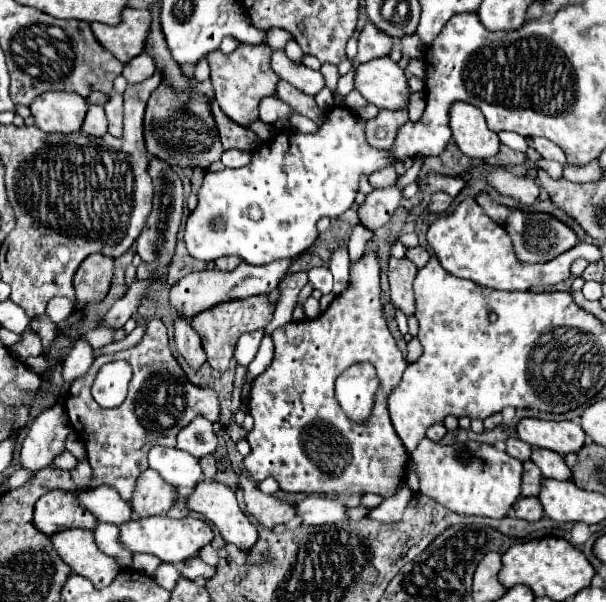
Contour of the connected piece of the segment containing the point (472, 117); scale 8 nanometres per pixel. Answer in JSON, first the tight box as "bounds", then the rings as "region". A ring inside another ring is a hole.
{"bounds":[449,102,499,158],"region":[[[453,102],[449,108],[449,126],[459,150],[469,158],[491,158],[499,150],[499,138],[485,124],[479,108],[465,102]]]}

